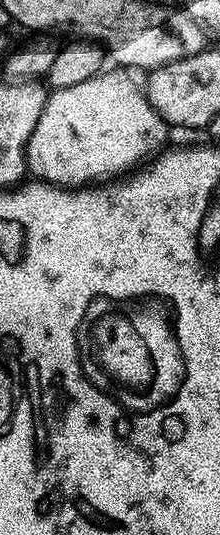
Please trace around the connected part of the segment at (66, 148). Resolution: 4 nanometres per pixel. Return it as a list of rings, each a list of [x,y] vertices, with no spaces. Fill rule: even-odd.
[[[104,70],[102,75],[89,81],[81,81],[81,85],[50,92],[45,109],[35,126],[35,132],[27,143],[27,166],[36,180],[68,189],[95,185],[100,181],[115,181],[126,176],[132,169],[138,168],[142,159],[150,160],[168,146],[168,124],[151,108],[144,88],[140,84],[138,87],[127,76],[130,74],[126,70],[114,70]]]

